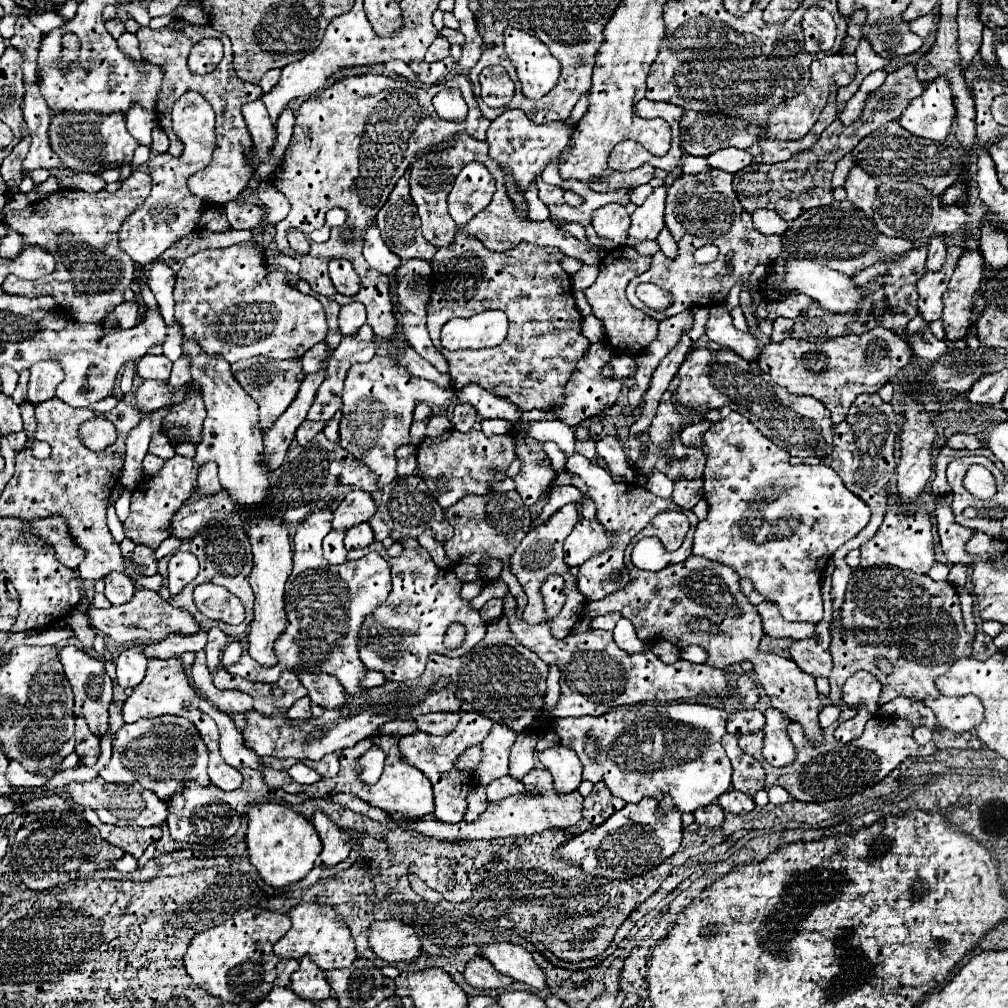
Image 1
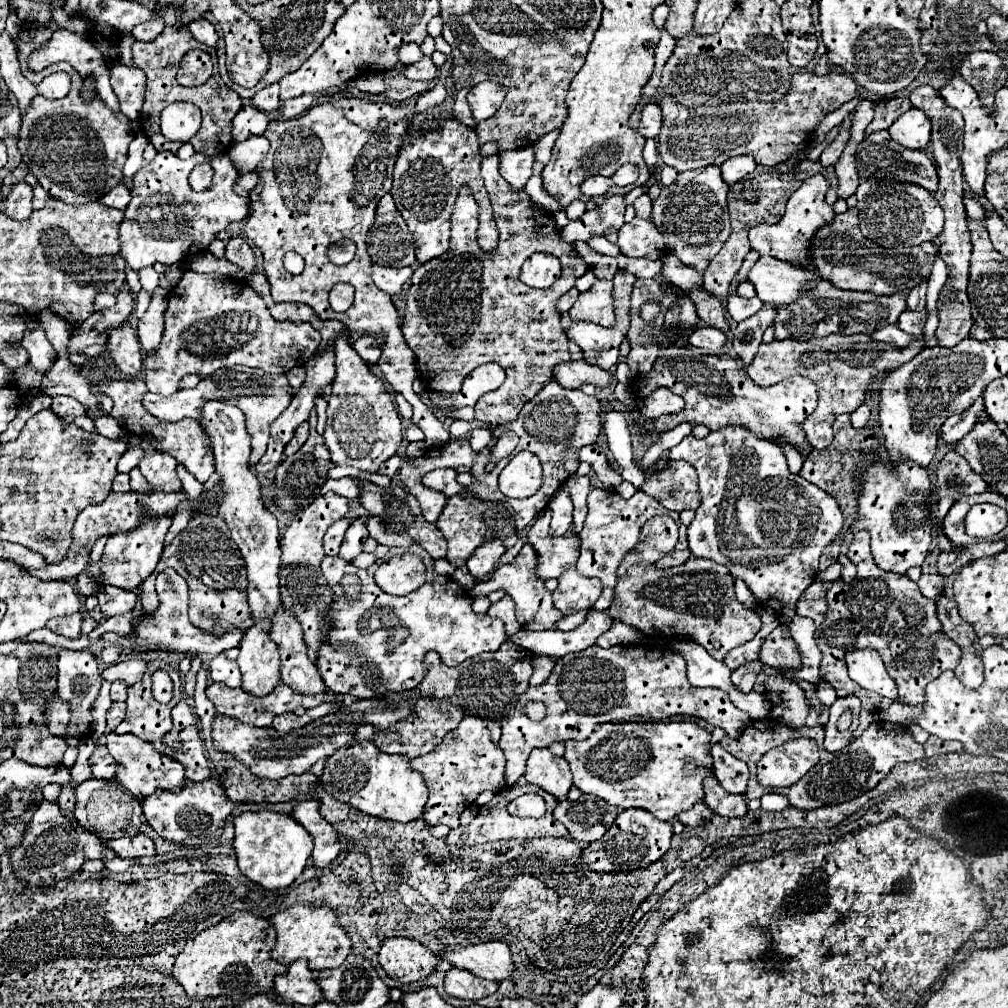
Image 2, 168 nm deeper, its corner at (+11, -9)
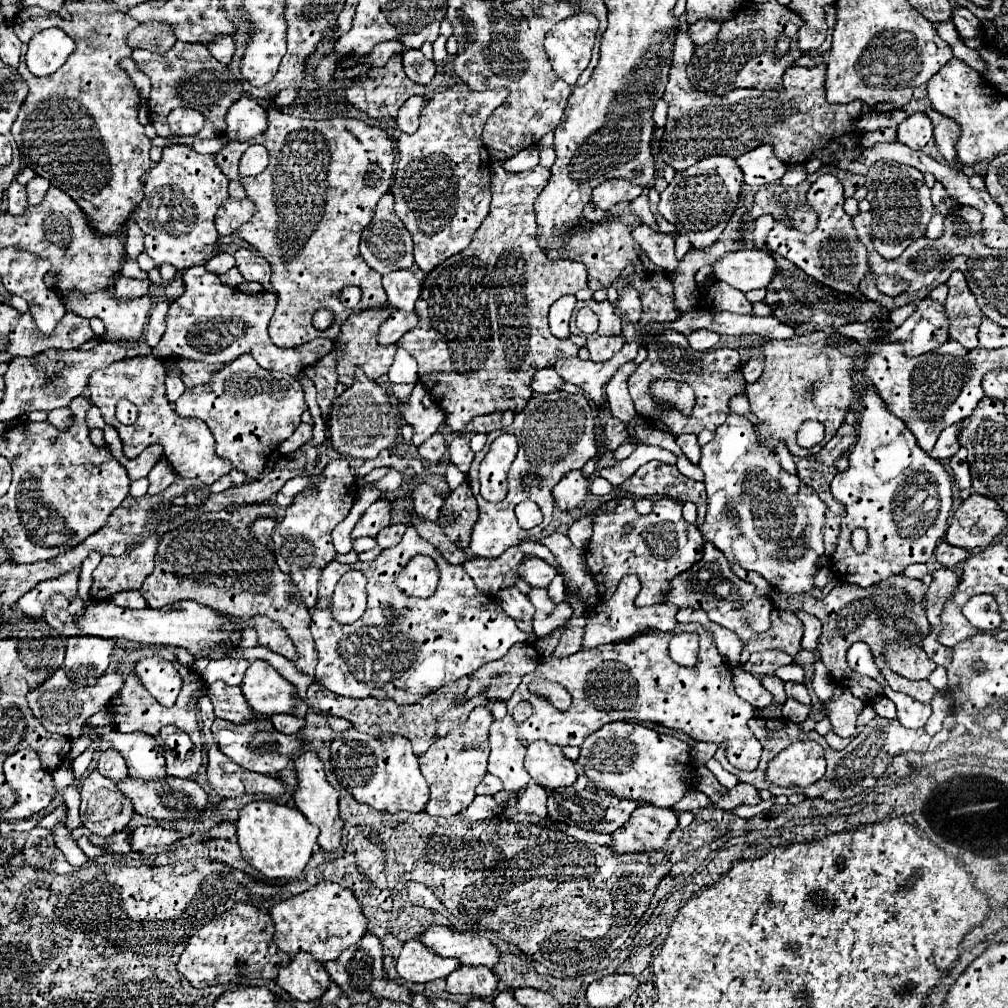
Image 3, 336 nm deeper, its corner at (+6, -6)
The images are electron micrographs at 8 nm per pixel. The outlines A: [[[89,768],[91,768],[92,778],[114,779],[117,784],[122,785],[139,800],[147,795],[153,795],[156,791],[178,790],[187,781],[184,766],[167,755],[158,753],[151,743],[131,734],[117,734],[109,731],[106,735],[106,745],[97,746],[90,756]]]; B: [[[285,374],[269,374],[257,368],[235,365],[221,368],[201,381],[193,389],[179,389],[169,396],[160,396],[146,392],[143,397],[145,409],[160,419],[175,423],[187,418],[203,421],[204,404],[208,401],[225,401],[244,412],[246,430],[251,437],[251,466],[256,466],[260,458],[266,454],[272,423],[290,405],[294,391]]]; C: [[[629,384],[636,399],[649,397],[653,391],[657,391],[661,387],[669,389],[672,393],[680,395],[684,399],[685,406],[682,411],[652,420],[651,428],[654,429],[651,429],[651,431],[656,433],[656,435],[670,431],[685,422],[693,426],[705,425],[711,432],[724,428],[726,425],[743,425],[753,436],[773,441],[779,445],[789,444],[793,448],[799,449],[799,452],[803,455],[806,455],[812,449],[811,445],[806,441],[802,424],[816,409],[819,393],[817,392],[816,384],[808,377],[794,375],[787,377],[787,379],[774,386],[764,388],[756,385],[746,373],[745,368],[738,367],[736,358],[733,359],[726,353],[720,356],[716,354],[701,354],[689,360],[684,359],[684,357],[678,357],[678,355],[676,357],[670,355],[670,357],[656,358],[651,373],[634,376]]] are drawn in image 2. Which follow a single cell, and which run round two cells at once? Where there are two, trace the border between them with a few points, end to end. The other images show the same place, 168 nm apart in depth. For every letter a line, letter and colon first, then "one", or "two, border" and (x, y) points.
A: two, border (105, 745), (116, 763), (114, 778)
B: one
C: one

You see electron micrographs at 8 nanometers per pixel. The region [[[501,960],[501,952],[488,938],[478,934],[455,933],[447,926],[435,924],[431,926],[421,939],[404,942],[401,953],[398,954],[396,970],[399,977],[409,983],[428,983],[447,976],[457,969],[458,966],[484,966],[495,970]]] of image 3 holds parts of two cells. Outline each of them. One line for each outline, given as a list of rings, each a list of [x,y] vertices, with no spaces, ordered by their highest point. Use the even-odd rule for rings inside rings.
[[[442,924],[424,931],[421,943],[441,957],[457,958],[464,966],[484,966],[495,970],[501,960],[500,950],[488,938],[469,932],[455,933]]]
[[[421,939],[404,942],[398,954],[396,970],[409,983],[428,983],[447,976],[460,966],[457,958],[441,957],[421,943]]]

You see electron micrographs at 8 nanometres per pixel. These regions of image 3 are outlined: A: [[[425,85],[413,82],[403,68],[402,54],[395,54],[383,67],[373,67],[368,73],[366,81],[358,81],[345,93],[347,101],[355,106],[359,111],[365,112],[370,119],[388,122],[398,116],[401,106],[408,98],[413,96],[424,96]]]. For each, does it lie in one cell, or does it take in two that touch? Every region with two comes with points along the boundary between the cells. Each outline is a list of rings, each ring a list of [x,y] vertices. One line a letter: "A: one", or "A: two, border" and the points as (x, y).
A: one

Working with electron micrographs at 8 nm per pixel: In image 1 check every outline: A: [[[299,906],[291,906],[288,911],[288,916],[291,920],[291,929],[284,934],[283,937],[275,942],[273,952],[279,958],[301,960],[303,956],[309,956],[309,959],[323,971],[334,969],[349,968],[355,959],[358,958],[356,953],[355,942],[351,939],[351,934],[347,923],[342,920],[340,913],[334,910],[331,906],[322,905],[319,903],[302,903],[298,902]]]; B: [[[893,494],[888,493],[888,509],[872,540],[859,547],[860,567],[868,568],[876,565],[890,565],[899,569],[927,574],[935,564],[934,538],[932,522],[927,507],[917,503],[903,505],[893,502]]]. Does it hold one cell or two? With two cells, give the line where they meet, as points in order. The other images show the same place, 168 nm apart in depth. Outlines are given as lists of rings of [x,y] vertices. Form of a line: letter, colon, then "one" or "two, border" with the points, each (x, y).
A: one
B: one

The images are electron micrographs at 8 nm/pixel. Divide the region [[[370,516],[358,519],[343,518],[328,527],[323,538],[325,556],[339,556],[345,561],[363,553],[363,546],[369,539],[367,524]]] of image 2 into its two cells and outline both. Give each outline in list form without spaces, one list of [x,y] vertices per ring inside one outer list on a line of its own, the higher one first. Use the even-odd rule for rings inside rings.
[[[362,516],[352,520],[352,524],[348,527],[339,550],[341,559],[350,561],[359,556],[359,553],[363,553],[364,543],[369,539],[367,528],[369,518],[370,516]]]
[[[343,518],[332,523],[332,525],[328,527],[323,538],[325,556],[339,556],[343,537],[348,527],[350,527],[350,524],[352,524],[351,518]]]

